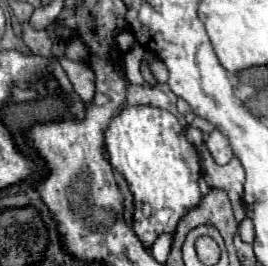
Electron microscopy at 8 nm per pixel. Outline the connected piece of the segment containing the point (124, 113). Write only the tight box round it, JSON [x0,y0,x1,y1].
[104,105,200,247]

